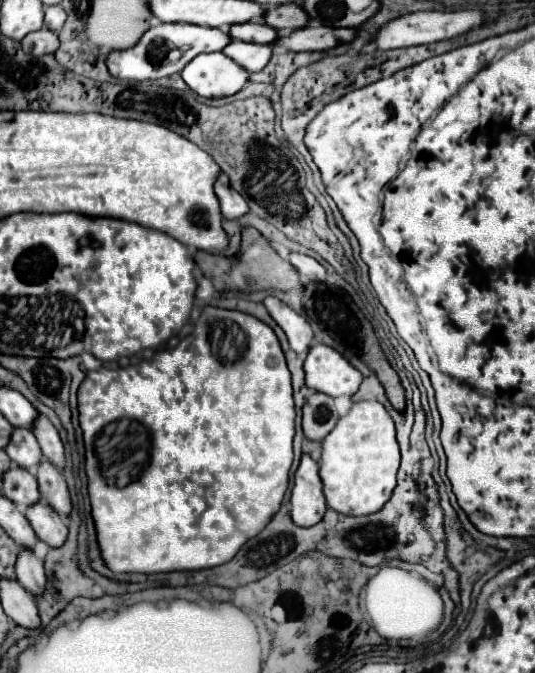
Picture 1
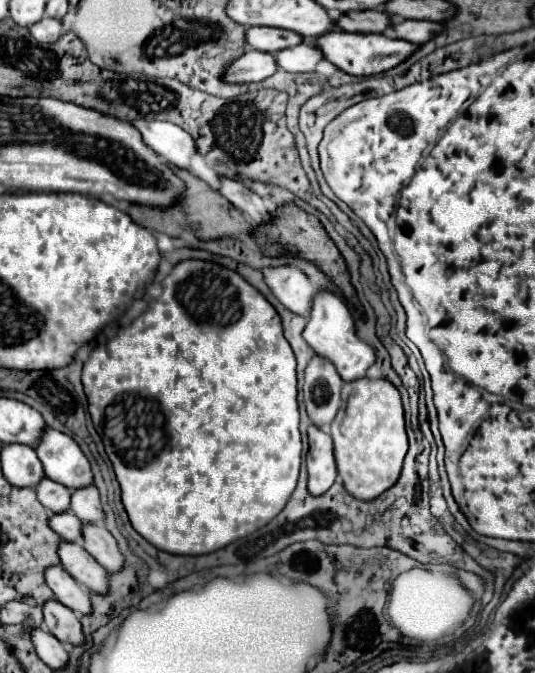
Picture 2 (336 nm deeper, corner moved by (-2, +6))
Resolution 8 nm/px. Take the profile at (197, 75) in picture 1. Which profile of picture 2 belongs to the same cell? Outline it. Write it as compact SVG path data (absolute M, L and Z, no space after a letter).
M247 51L243 57L233 61L233 65L227 69L225 79L231 83L251 83L251 81L263 81L271 77L275 71L277 63L271 53Z

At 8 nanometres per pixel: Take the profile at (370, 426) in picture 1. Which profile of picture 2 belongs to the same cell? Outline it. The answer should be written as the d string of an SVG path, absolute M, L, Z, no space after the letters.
M355 379L343 385L341 407L329 427L337 469L345 489L361 501L371 501L399 479L407 453L407 433L401 395L387 379Z

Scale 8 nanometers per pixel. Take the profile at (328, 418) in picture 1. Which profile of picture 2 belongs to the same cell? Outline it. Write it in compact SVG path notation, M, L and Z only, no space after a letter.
M313 353L303 383L303 401L309 419L325 429L337 415L341 403L341 387L343 379L339 377L335 365Z

